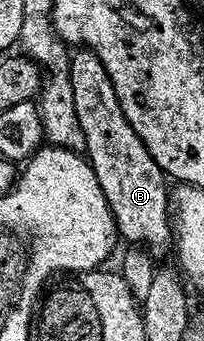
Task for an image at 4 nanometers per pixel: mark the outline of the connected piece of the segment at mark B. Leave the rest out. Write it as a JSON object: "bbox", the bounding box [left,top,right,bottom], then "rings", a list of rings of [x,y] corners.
{"bbox":[69,48,173,260],"rings":[[[79,48],[71,58],[69,80],[73,84],[73,104],[77,107],[77,120],[81,124],[81,132],[85,136],[85,157],[91,163],[97,176],[97,184],[105,192],[105,200],[113,212],[115,229],[120,239],[128,238],[131,244],[138,244],[151,251],[151,257],[162,260],[173,250],[173,222],[169,217],[169,179],[163,169],[149,156],[149,148],[133,132],[133,124],[125,120],[125,112],[119,103],[117,92],[113,88],[113,80],[109,80],[109,72],[104,68],[99,56],[92,50]]]}

